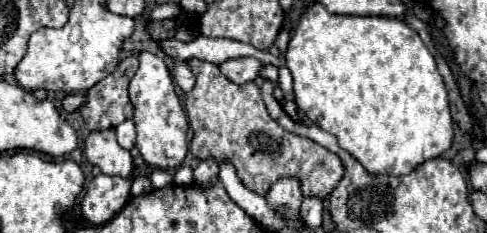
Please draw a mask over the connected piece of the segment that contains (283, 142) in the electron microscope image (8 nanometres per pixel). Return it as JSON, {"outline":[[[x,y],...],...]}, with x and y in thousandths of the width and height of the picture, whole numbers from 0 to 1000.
{"outline":[[[390,253],[390,296],[402,313],[402,365],[390,399],[382,399],[382,485],[398,588],[390,605],[390,648],[398,674],[439,674],[472,682],[485,717],[485,742],[505,811],[542,837],[542,811],[559,794],[559,777],[575,760],[616,760],[624,845],[674,845],[686,803],[706,760],[706,700],[698,674],[653,614],[591,571],[579,554],[546,476],[534,373],[526,356],[485,365],[464,339],[448,279]]]}

